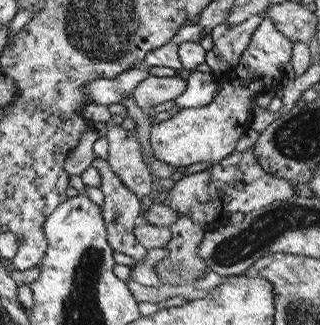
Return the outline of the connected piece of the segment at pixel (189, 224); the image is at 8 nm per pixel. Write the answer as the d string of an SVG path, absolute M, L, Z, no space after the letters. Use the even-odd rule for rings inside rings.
M177 210L177 215L177 222L169 226L171 240L166 245L167 256L153 267L161 285L191 285L209 269L203 257L199 257L199 246L207 233L187 214Z

